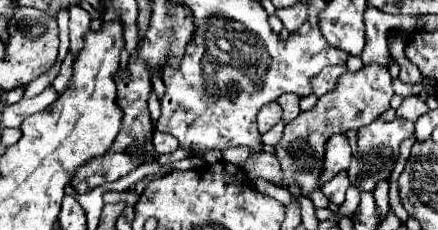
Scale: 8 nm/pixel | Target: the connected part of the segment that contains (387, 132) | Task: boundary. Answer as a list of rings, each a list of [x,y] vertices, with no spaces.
[[[395,118],[393,122],[383,122],[383,120],[375,120],[365,128],[359,128],[357,136],[359,136],[359,156],[353,158],[351,166],[349,166],[349,180],[357,178],[361,190],[373,190],[375,184],[383,178],[389,178],[397,158],[399,158],[399,146],[403,140],[411,138],[415,134],[415,124],[411,120],[405,118]]]

